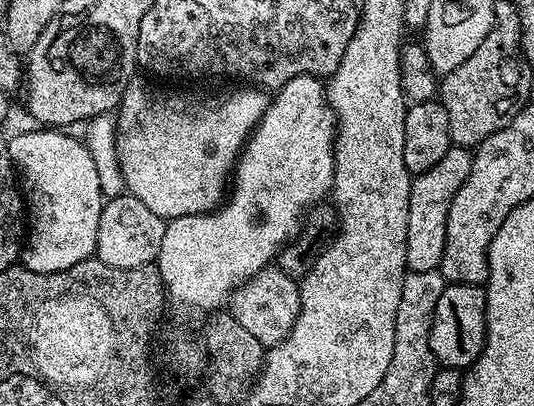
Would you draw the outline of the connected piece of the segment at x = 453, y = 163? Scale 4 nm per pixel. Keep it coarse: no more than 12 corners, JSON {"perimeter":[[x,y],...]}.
{"perimeter":[[452,145],[413,178],[407,212],[409,270],[443,260],[447,212],[473,155]]}

